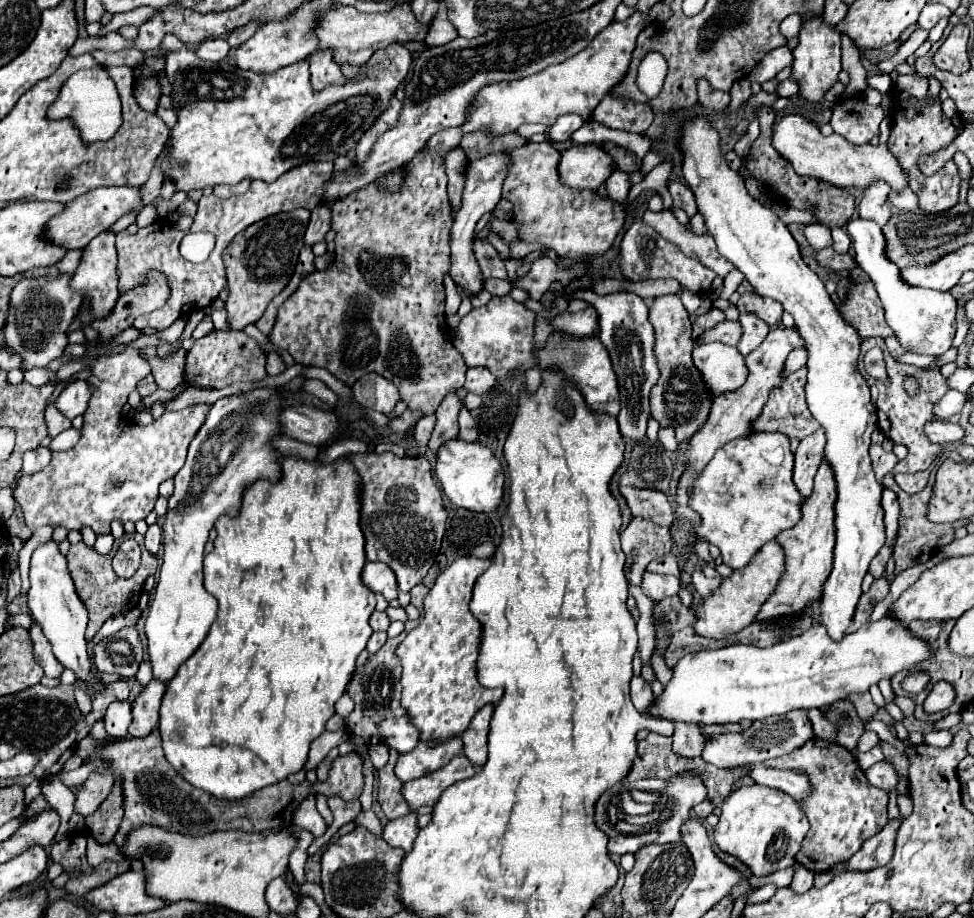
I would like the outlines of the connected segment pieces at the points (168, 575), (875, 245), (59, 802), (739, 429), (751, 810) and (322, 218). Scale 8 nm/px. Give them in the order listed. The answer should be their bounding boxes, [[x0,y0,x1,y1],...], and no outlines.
[[146,389,280,681],[846,219,956,357],[42,775,75,842],[674,327,802,559],[714,785,808,877],[304,205,330,245]]

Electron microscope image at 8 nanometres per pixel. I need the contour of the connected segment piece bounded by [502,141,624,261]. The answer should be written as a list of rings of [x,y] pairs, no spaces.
[[[528,141],[512,151],[512,167],[504,181],[502,197],[514,205],[514,219],[522,223],[522,239],[544,243],[560,257],[574,261],[604,255],[624,225],[624,209],[614,199],[600,197],[596,191],[564,185],[558,175],[558,163],[560,151],[550,141]]]

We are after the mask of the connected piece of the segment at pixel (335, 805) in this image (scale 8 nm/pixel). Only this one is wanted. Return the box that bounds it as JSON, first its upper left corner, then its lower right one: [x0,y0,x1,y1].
[328,797,362,833]

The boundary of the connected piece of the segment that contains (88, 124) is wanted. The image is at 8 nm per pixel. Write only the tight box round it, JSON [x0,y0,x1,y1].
[46,67,122,145]

